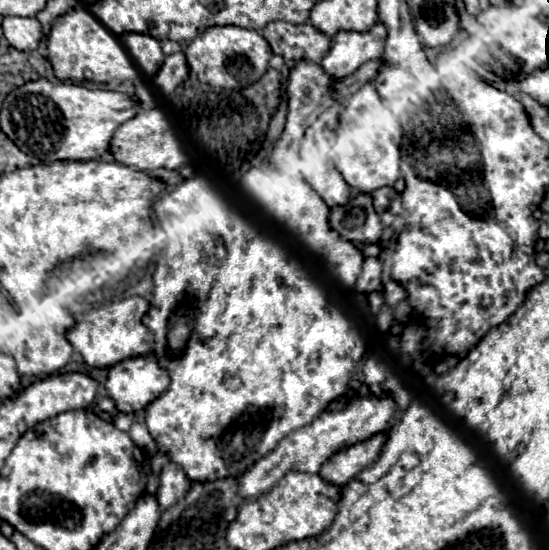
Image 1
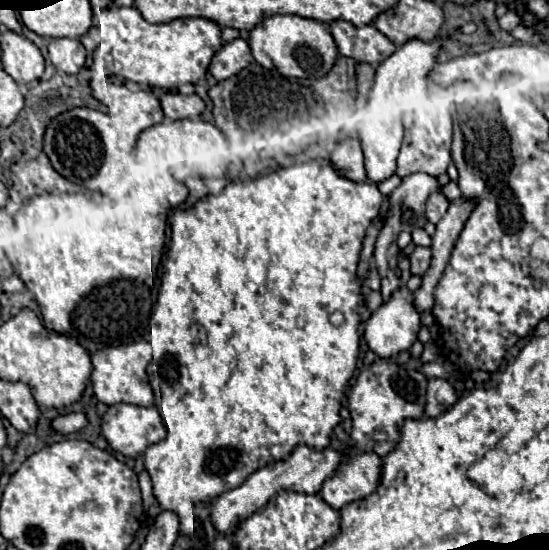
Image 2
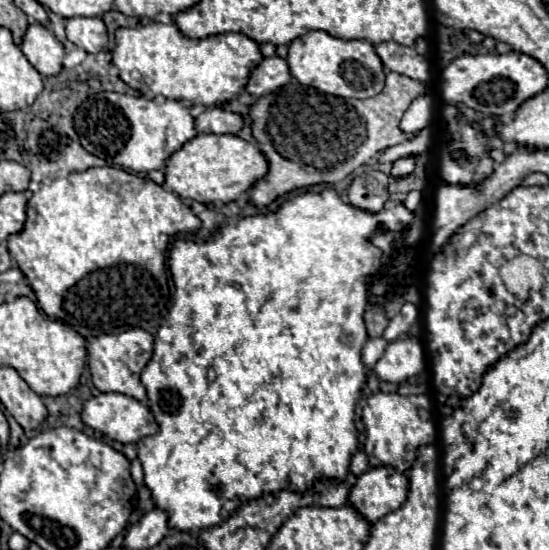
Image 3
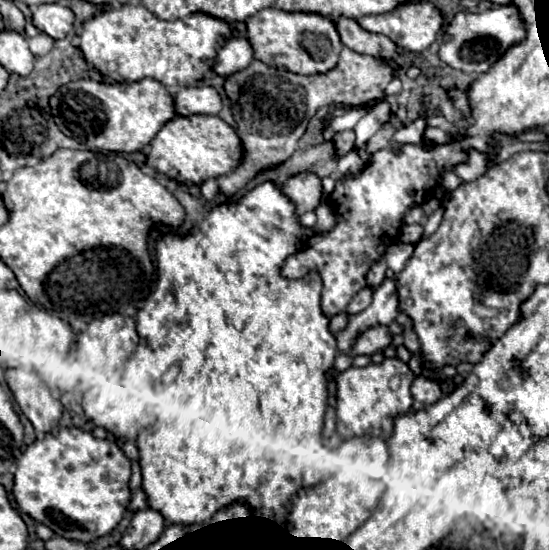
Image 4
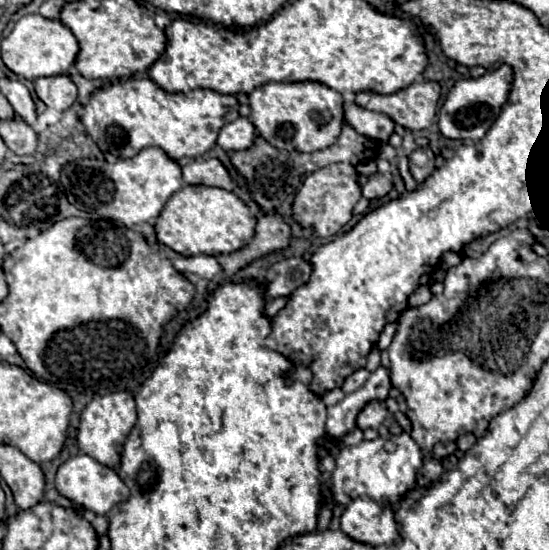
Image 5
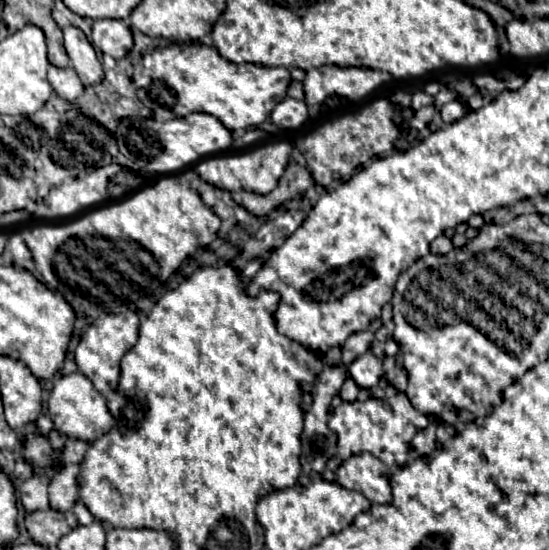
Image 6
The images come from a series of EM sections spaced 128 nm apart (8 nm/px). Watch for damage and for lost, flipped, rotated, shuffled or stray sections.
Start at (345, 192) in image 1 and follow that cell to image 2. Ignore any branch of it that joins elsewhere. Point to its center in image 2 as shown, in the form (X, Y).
(401, 85)

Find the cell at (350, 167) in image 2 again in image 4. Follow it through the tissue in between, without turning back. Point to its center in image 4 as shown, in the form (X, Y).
(305, 190)

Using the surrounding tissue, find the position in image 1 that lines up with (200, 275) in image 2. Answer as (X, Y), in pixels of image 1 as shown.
(205, 252)

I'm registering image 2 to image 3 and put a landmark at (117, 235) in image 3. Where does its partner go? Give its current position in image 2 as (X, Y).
(120, 249)

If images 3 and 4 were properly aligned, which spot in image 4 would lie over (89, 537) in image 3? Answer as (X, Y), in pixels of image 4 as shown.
(99, 528)

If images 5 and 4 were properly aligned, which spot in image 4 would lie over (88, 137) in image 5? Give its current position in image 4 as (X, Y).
(90, 64)

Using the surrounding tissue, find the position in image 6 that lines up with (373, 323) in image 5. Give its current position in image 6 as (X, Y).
(383, 275)

